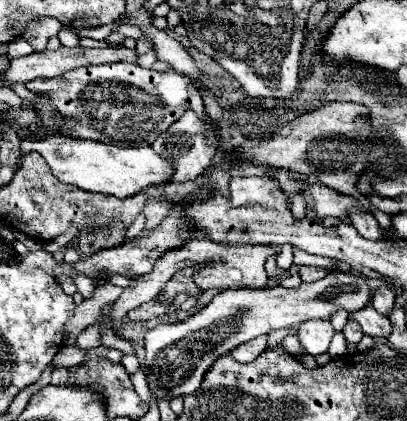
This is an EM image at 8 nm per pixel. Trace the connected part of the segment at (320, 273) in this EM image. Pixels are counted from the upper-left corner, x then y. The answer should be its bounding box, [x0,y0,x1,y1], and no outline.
[298,266,326,282]

